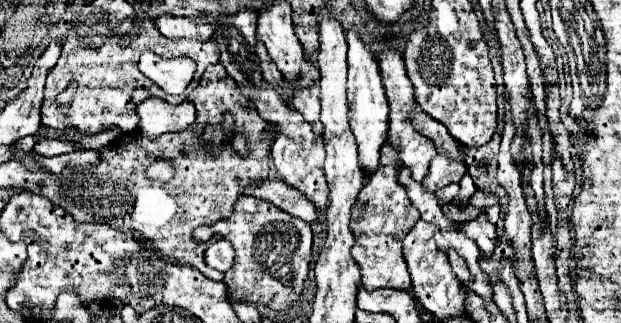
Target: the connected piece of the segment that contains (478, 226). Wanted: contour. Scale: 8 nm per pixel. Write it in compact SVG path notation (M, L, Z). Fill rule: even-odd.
M478 214L474 220L468 222L458 222L456 224L460 228L460 232L468 234L468 238L472 238L478 248L484 252L484 256L492 256L494 248L496 248L496 226L488 222L486 214Z

